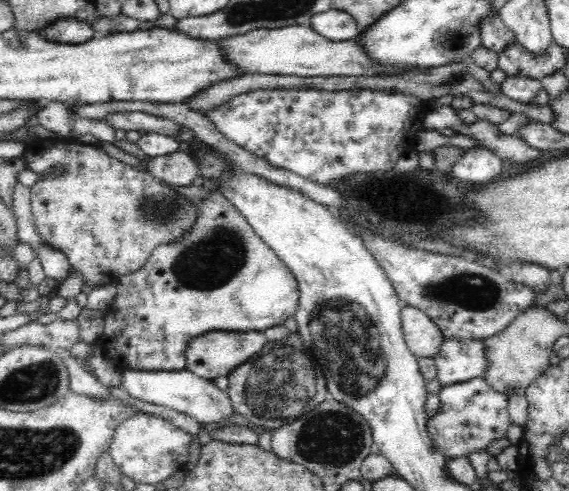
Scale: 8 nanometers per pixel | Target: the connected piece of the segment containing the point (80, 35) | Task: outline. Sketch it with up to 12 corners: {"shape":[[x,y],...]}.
{"shape":[[57,20],[39,34],[50,42],[84,44],[98,36],[88,23]]}

